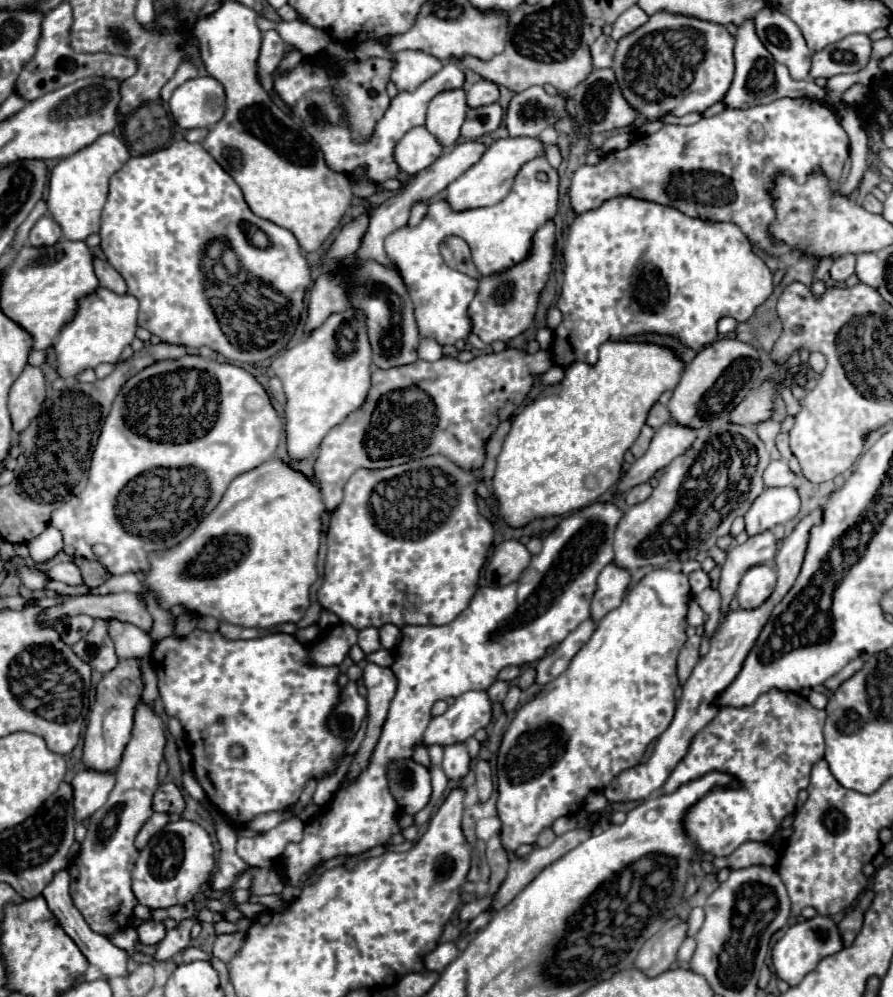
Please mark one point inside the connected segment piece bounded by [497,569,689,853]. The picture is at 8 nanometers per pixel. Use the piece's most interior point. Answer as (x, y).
(597, 719)

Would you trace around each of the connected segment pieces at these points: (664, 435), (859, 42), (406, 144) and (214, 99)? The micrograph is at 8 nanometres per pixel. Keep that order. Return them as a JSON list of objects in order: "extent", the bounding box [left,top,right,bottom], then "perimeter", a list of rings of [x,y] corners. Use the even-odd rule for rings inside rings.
[{"extent":[617,421,699,491],"perimeter":[[[669,421],[665,427],[657,429],[649,451],[637,459],[631,469],[617,483],[617,491],[627,491],[639,483],[647,483],[657,471],[665,469],[675,457],[683,455],[697,439],[699,429],[685,427],[677,421]]]},{"extent":[811,35,871,79],"perimeter":[[[849,35],[817,53],[813,53],[811,77],[831,79],[843,73],[861,71],[871,57],[871,39],[867,35]]]},{"extent":[395,127,445,175],"perimeter":[[[413,127],[397,145],[395,159],[401,171],[417,175],[425,167],[429,167],[443,153],[443,149],[445,147],[437,141],[435,135],[427,131],[427,127]]]},{"extent":[169,75,225,129],"perimeter":[[[209,75],[193,77],[175,89],[169,109],[181,129],[215,125],[225,113],[223,85]]]}]

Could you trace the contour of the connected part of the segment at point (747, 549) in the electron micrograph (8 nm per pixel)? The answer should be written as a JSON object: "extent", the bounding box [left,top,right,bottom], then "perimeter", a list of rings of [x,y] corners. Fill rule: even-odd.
{"extent":[719,531,777,613],"perimeter":[[[771,531],[753,535],[743,545],[737,545],[733,551],[729,551],[727,561],[721,569],[721,581],[719,581],[719,593],[723,597],[721,613],[727,611],[729,601],[733,599],[745,571],[753,565],[771,563],[775,557],[775,551],[777,551],[777,539]]]}

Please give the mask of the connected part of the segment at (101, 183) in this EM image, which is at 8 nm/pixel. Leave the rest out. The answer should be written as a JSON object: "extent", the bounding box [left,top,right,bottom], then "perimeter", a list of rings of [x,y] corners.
{"extent":[47,133,129,239],"perimeter":[[[113,133],[101,135],[95,143],[83,147],[81,151],[61,159],[49,177],[47,209],[53,219],[61,225],[67,239],[87,239],[91,233],[99,231],[101,211],[109,193],[109,179],[119,171],[129,159],[129,149],[125,141]]]}

